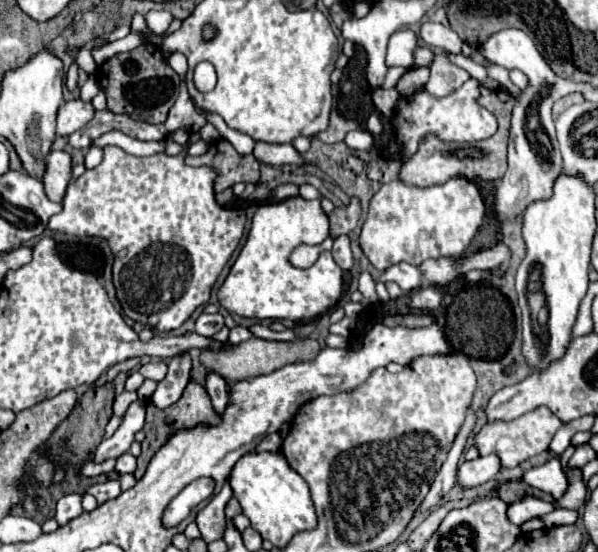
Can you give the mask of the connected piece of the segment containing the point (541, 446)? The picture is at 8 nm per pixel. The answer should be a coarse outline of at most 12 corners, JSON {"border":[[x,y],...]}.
{"border":[[548,408],[486,424],[474,444],[502,466],[546,452],[562,420]]}

